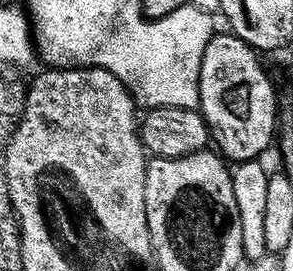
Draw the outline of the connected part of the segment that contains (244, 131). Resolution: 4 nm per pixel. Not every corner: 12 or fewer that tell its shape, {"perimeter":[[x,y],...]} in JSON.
{"perimeter":[[231,33],[202,53],[198,110],[215,150],[260,159],[276,87]]}

